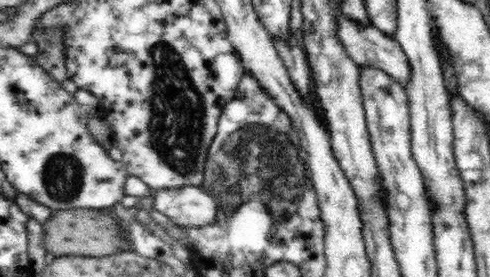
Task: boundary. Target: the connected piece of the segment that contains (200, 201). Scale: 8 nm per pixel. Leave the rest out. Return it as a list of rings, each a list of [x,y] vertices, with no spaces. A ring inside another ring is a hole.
[[[201,186],[152,189],[155,208],[183,226],[200,226],[213,219],[215,202]]]

